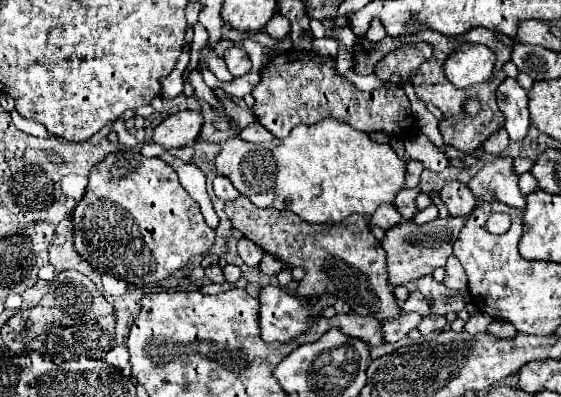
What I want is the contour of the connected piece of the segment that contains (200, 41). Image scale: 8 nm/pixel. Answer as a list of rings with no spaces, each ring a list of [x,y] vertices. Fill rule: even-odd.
[[[196,23],[194,28],[194,38],[191,46],[190,62],[186,66],[186,72],[192,72],[198,68],[198,62],[200,57],[200,50],[207,45],[208,34],[206,29],[200,24]]]

